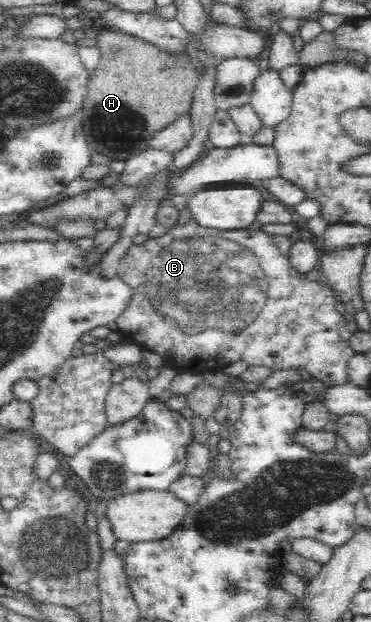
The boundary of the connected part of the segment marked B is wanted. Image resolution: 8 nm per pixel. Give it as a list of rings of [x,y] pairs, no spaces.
[[[194,219],[186,221],[184,225],[171,228],[168,233],[158,239],[148,239],[142,245],[132,244],[126,251],[126,255],[120,259],[116,269],[116,280],[127,284],[134,293],[130,306],[115,319],[118,331],[123,337],[128,337],[134,344],[143,347],[155,354],[160,355],[169,367],[174,368],[178,373],[194,374],[205,371],[221,371],[226,365],[234,362],[244,361],[248,366],[263,366],[272,371],[278,369],[306,369],[312,378],[322,381],[326,387],[342,385],[349,382],[347,366],[349,360],[355,355],[355,350],[350,345],[350,337],[353,334],[349,323],[344,320],[340,312],[336,310],[337,302],[334,300],[334,292],[323,280],[319,282],[310,281],[310,277],[296,272],[290,267],[289,253],[292,242],[289,237],[274,236],[264,233],[262,230],[238,229],[232,232],[206,228],[199,225]]]

